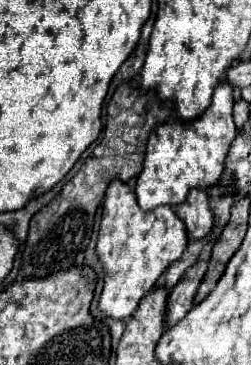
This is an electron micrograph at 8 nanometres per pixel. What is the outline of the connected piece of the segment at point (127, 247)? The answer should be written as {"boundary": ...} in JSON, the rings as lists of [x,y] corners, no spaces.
{"boundary":[[[114,177],[106,191],[100,235],[96,245],[98,257],[106,269],[100,309],[112,319],[130,317],[136,311],[140,299],[154,287],[166,267],[182,255],[186,245],[186,227],[176,217],[172,207],[162,205],[150,213],[142,211],[138,207],[134,191],[124,181]]]}

